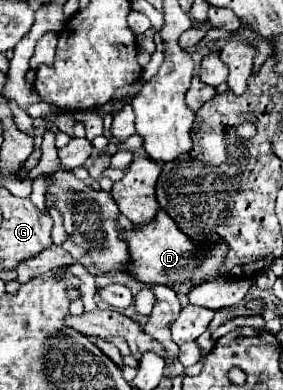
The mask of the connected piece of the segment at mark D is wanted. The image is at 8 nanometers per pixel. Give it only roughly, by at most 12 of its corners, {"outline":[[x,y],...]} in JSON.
{"outline":[[158,210],[124,230],[126,272],[188,292],[216,278],[228,246],[206,248]]}

